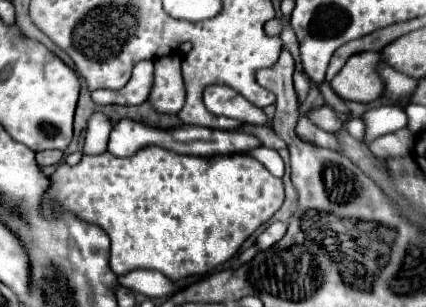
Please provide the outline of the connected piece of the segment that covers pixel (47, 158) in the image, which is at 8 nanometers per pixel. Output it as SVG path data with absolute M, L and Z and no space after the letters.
M45 150L36 153L36 161L40 166L58 164L63 158L63 152L59 150Z

